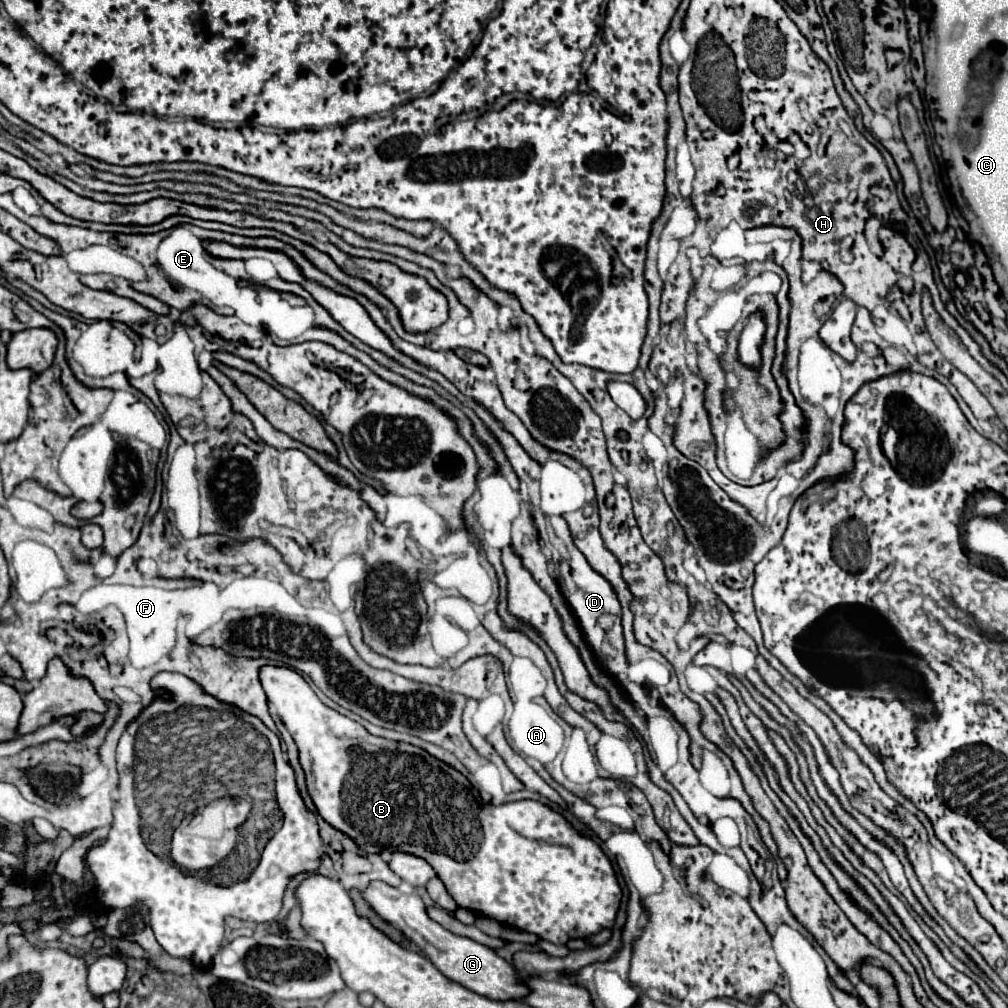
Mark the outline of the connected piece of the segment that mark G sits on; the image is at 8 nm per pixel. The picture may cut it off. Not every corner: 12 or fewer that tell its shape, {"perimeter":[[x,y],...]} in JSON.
{"perimeter":[[418,894],[362,896],[454,982],[490,1000],[528,994],[492,948],[442,928]]}

